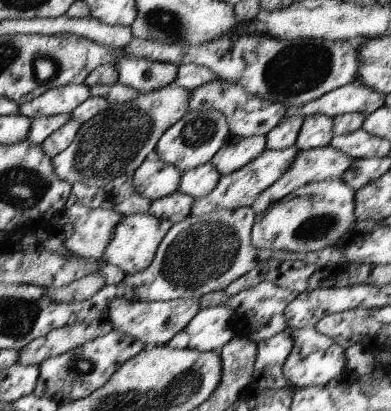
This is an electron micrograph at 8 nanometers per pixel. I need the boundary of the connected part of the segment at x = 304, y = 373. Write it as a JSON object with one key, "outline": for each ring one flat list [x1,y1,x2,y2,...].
{"outline":[[314,328,294,329,290,331,290,337,292,337,294,345,288,353,282,373,291,390,326,385,328,381,339,378,346,370,347,360,344,357,344,349,334,344,332,339,320,335]]}

